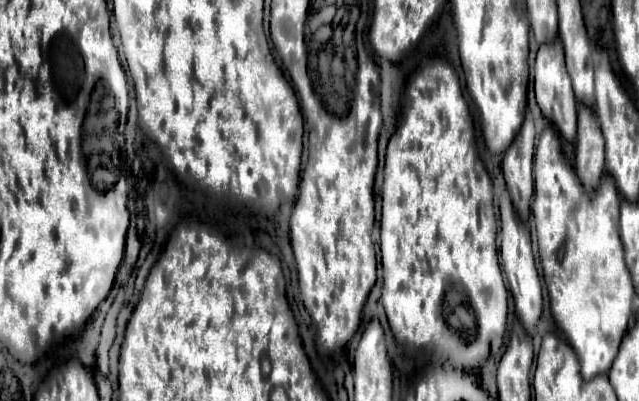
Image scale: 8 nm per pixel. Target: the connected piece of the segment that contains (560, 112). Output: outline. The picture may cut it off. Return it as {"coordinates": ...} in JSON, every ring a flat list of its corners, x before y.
{"coordinates":[[558,39,554,43,540,45,538,55,536,55,536,63,534,63,534,79,536,79,534,89,536,89,538,107,542,109,544,117,556,125,560,137,566,139,568,143,572,143,576,139,576,99,574,99,570,75,566,71,562,43]]}

